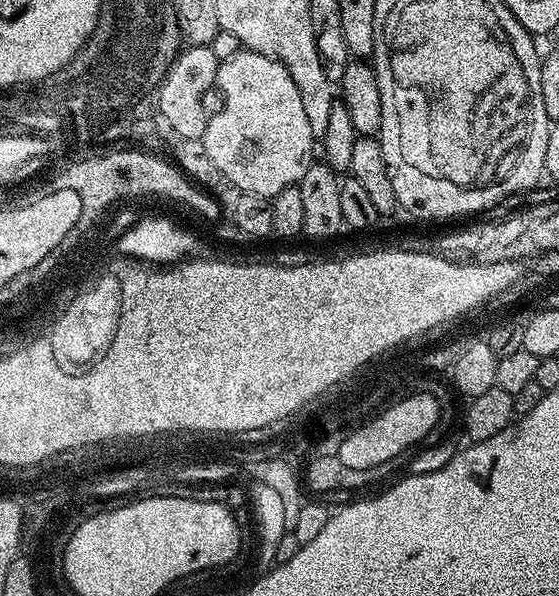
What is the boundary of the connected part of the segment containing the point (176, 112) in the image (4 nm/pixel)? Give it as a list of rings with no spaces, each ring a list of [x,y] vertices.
[[[190,46],[184,47],[171,63],[171,68],[167,71],[167,76],[162,84],[157,88],[158,112],[167,112],[167,120],[179,128],[183,135],[179,140],[202,140],[207,121],[209,119],[209,107],[203,99],[207,96],[207,91],[216,87],[219,78],[219,65],[221,61],[217,54],[213,54],[210,46]]]

